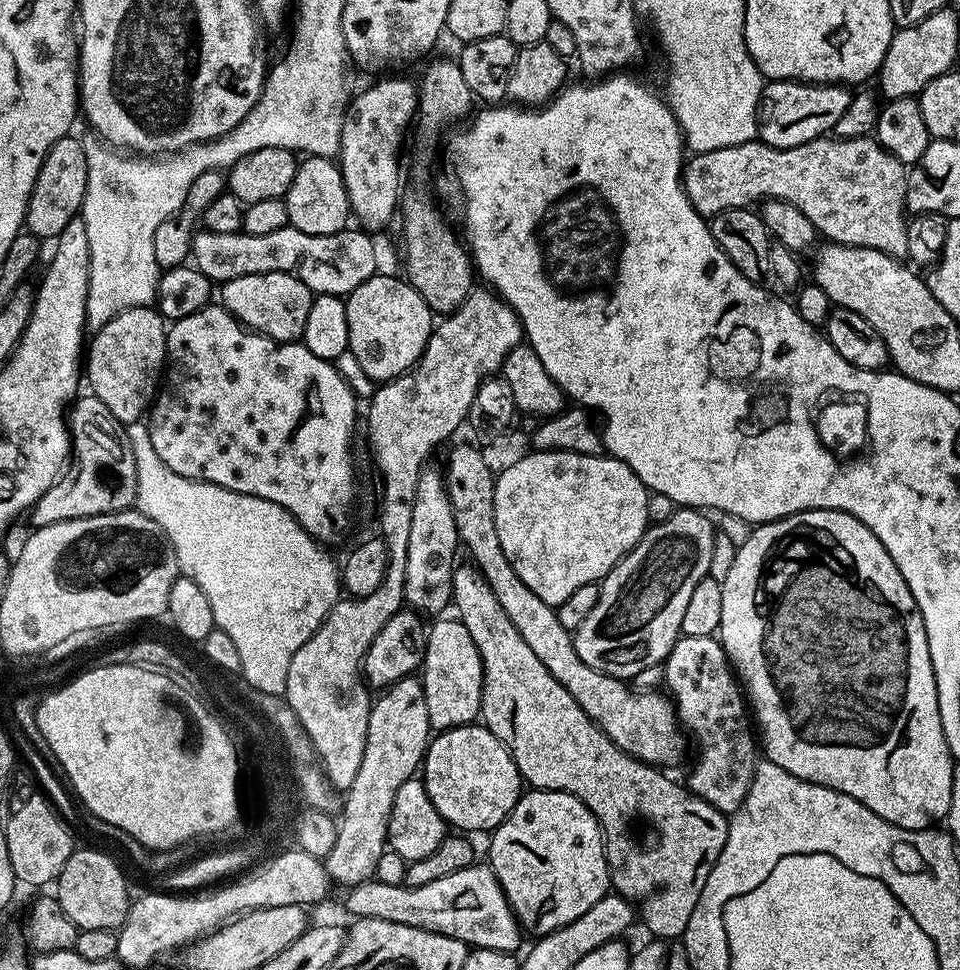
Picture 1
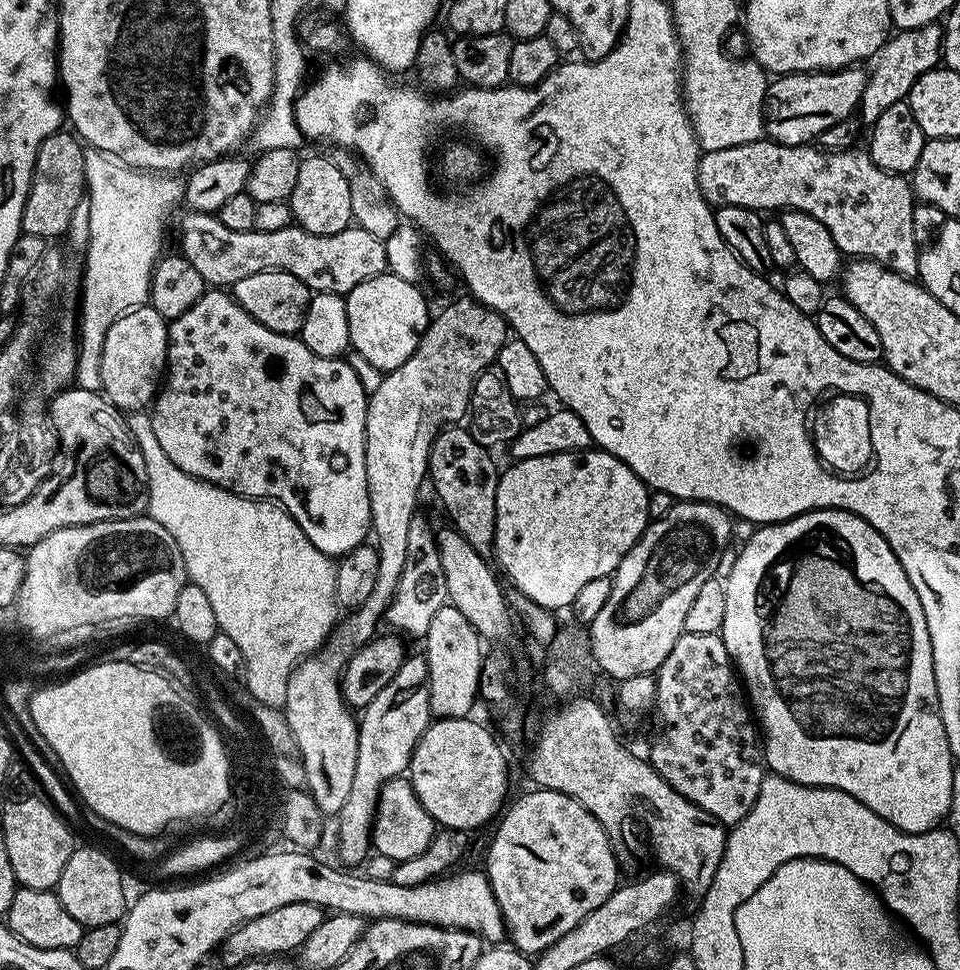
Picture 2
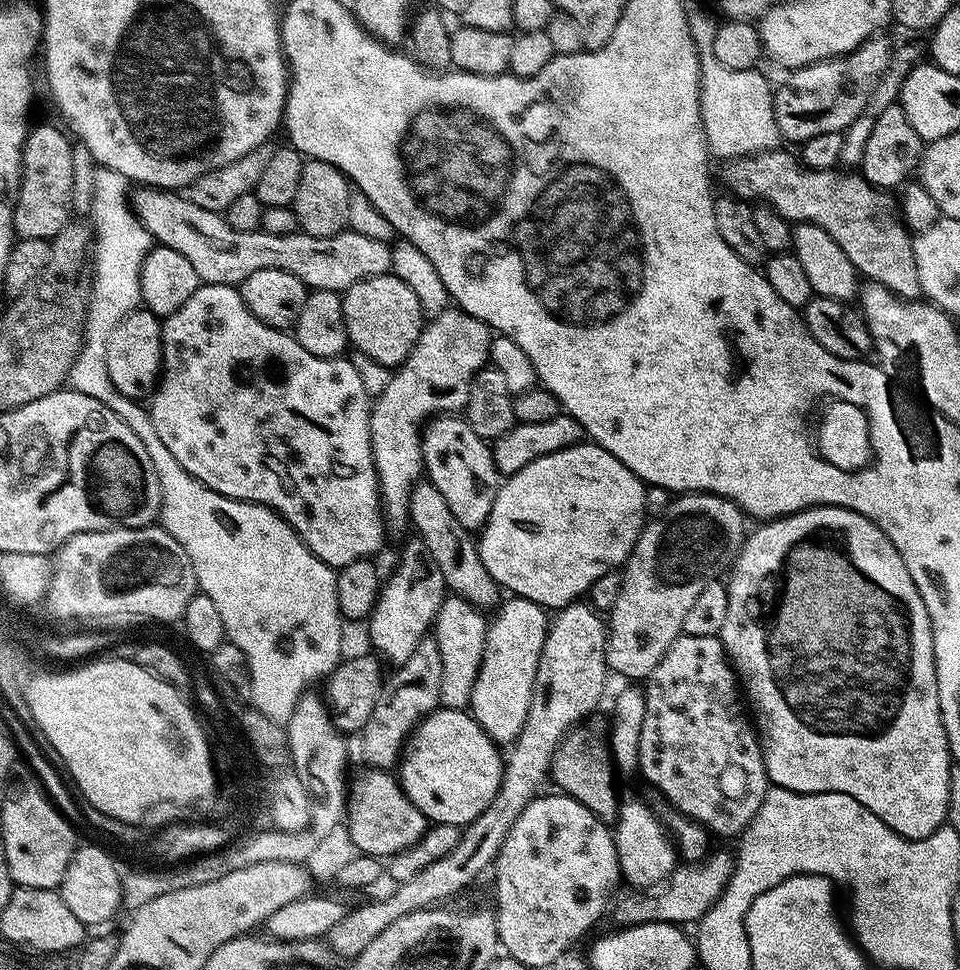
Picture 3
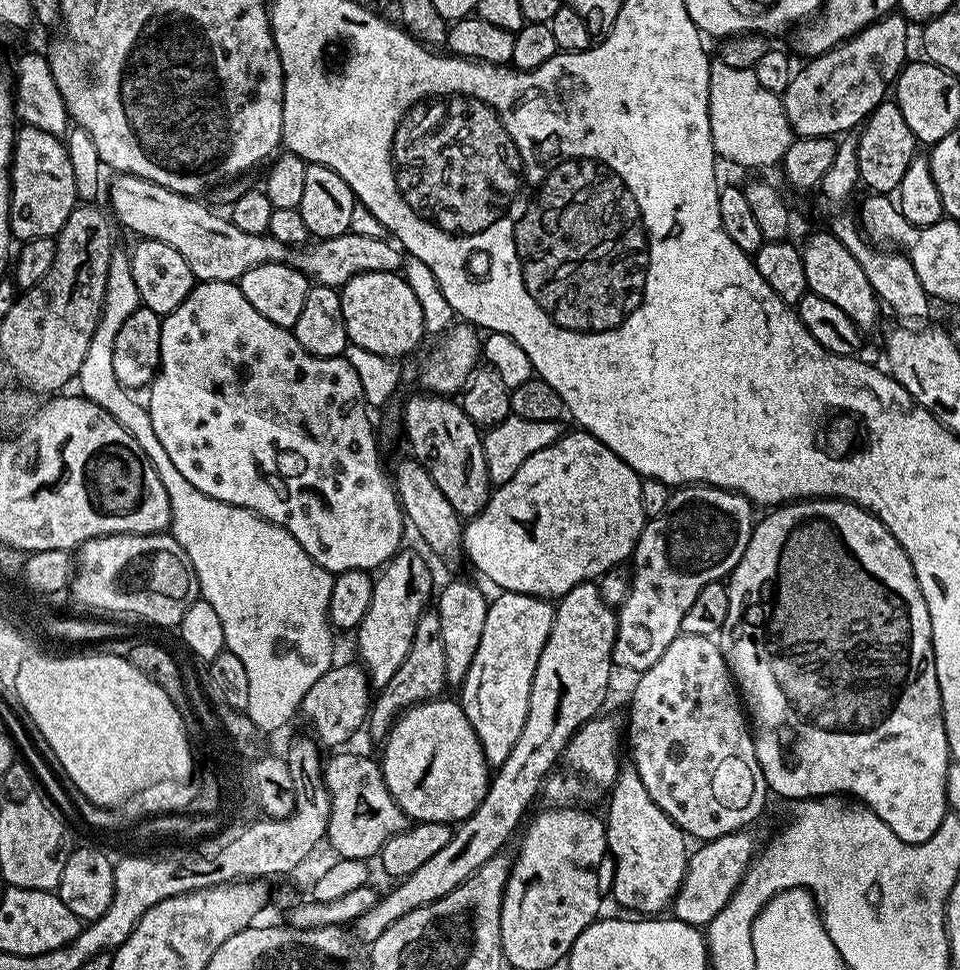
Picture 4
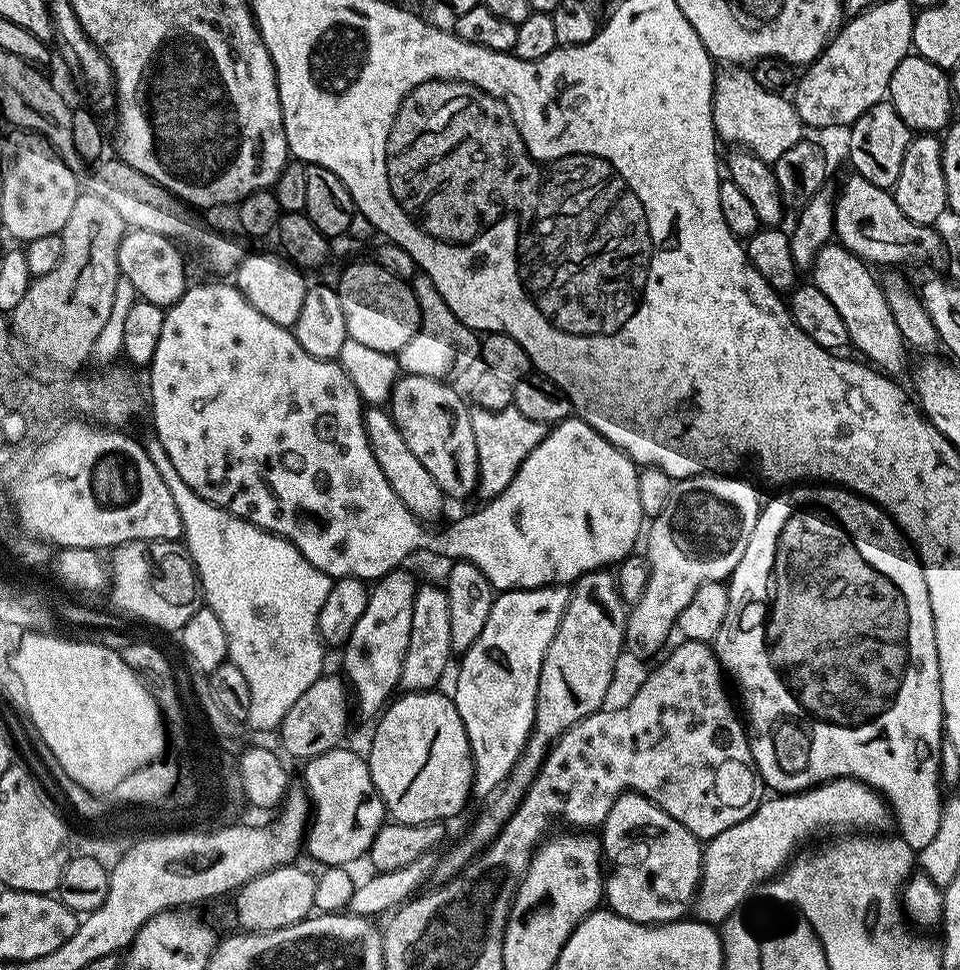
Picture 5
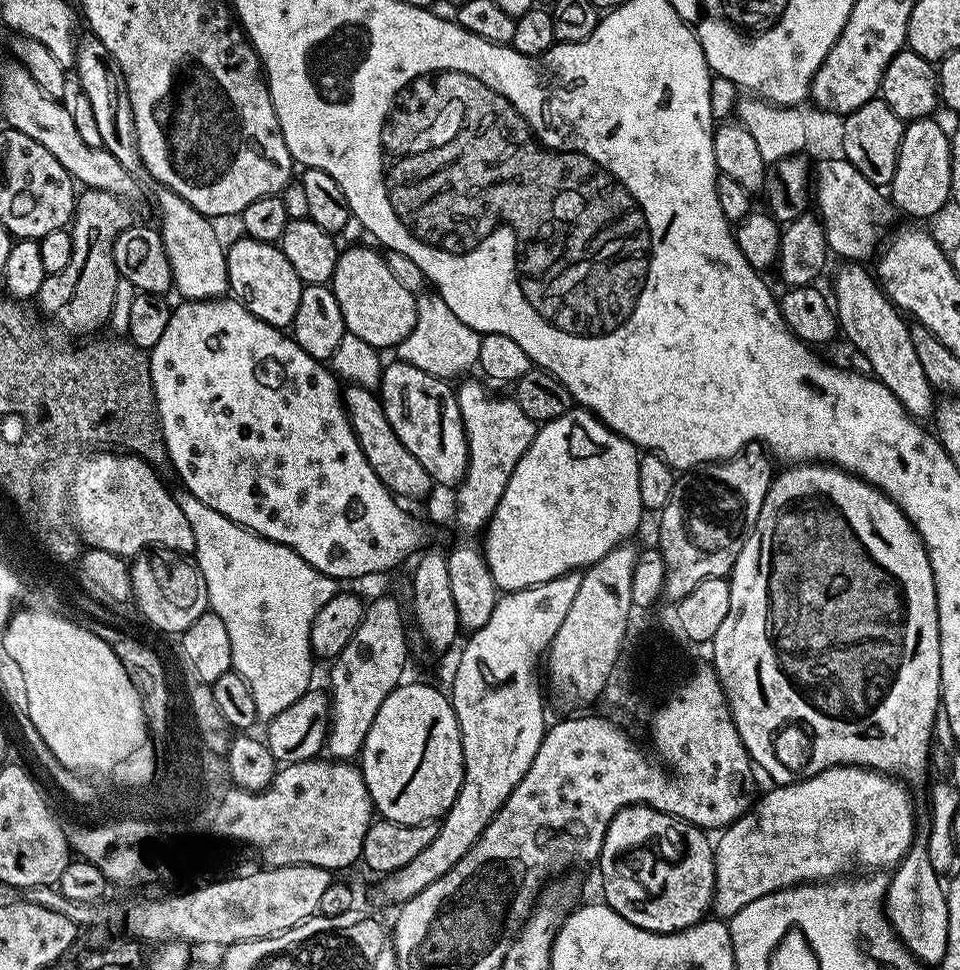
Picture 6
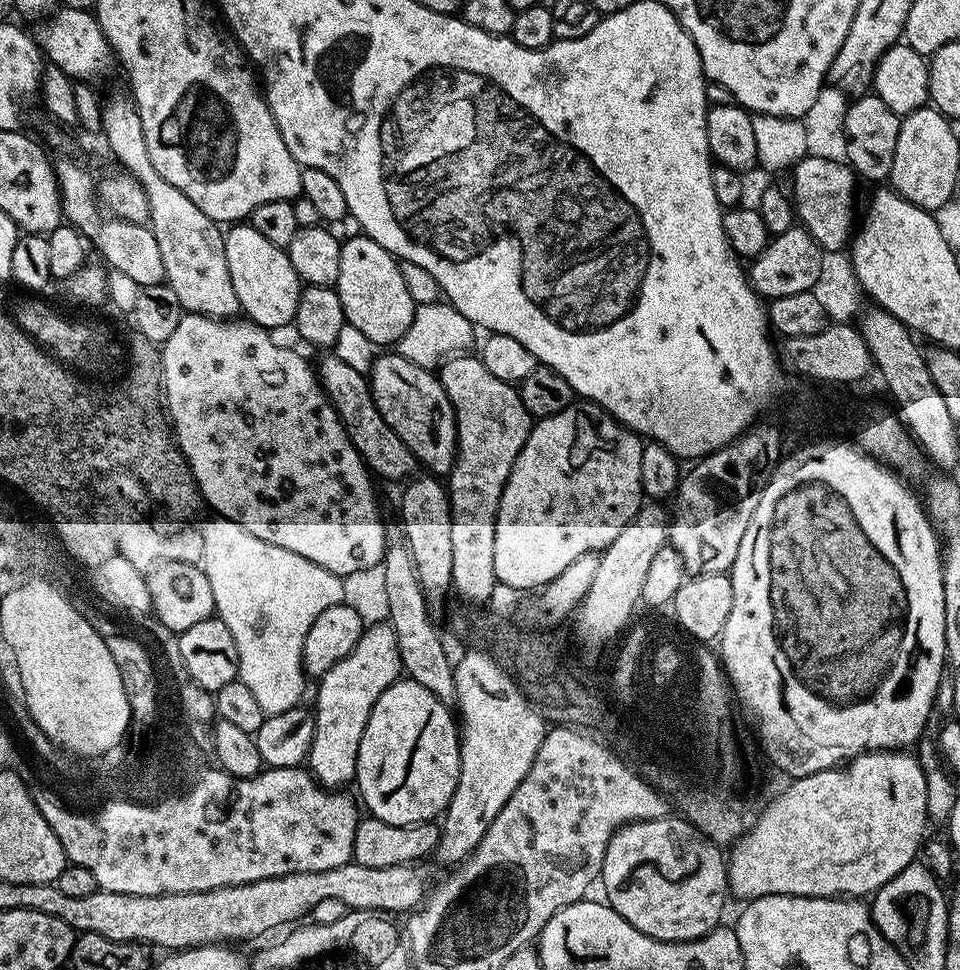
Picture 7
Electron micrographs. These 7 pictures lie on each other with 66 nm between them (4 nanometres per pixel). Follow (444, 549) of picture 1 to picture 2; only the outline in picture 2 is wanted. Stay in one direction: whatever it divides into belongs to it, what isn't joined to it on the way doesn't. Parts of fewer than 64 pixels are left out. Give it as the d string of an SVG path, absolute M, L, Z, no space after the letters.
M423 518L414 519L410 522L406 566L402 566L402 578L398 582L398 590L390 606L384 611L384 620L392 627L389 629L401 637L422 638L430 630L434 614L438 614L438 610L442 610L442 606L446 603L448 603L446 574L442 574L442 558L438 554L433 525L428 525Z

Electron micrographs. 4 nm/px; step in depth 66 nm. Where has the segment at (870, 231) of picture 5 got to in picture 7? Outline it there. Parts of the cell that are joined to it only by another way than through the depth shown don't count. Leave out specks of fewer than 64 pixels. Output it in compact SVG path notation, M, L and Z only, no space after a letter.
M803 156L790 169L792 207L796 209L799 227L813 236L825 252L843 252L849 247L854 232L852 219L856 216L856 183L858 177L844 160Z

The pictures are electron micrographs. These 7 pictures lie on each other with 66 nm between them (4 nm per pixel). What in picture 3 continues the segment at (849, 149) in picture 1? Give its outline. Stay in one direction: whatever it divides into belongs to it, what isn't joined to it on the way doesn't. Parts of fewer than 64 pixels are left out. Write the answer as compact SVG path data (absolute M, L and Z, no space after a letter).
M773 150L759 152L753 156L743 156L737 160L729 160L723 165L724 184L729 193L749 202L763 202L773 208L782 218L796 224L813 224L822 226L842 246L846 258L856 267L857 273L867 281L881 284L894 294L906 300L917 299L921 295L918 282L918 262L914 262L912 249L913 233L905 226L901 213L887 191L876 188L863 174L856 170L814 170L805 168L795 155Z

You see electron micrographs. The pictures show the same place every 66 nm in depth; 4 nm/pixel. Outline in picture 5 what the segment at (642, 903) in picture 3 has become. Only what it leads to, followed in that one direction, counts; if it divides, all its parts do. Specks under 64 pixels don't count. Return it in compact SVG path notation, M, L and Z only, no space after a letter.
M831 780L807 792L776 794L771 798L761 800L750 818L742 818L738 826L722 830L722 834L703 845L702 879L694 897L695 919L723 925L748 895L751 897L765 880L777 875L797 855L796 847L811 832L880 834L894 820L888 801L860 780Z

